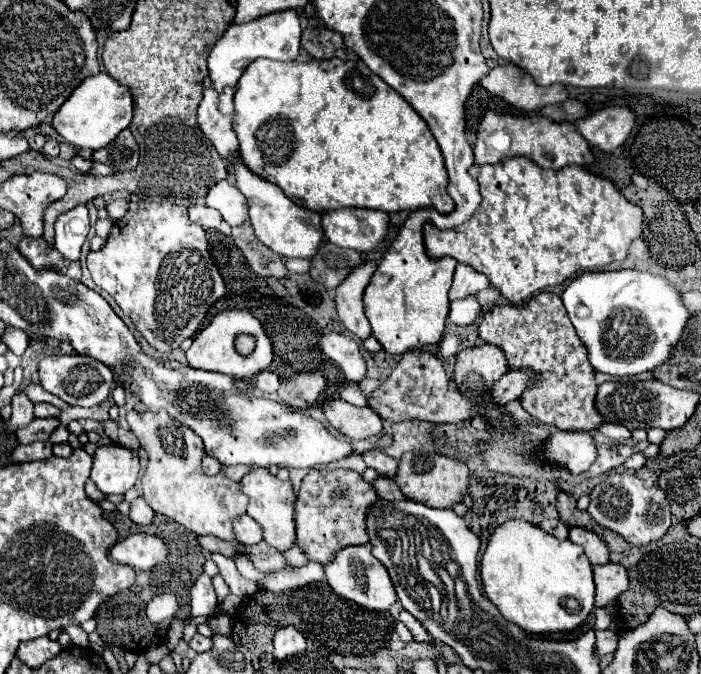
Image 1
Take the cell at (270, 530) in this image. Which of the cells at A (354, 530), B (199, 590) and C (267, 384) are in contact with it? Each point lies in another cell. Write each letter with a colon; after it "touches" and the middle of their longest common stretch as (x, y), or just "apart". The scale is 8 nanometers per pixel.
A: touches (295, 521)
B: apart
C: apart

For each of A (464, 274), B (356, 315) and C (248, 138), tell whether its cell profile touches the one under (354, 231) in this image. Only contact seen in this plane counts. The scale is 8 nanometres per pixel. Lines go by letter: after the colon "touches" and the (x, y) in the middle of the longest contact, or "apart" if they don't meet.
A: apart
B: touches (373, 250)
C: touches (356, 207)

